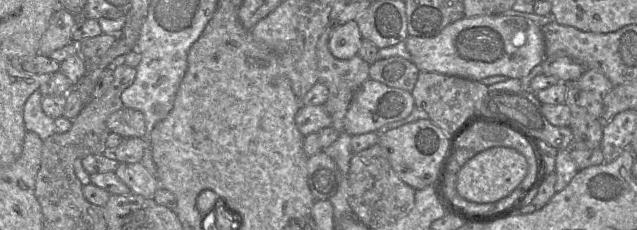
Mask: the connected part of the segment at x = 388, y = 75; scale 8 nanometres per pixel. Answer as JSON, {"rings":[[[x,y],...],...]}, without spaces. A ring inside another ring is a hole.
{"rings":[[[393,56],[370,64],[369,78],[389,87],[410,92],[415,87],[420,70],[409,60]]]}

